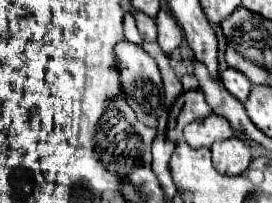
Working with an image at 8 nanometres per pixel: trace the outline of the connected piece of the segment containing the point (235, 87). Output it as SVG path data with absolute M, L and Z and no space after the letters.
M229 67L229 69L225 69L225 71L221 73L221 79L223 79L225 89L227 89L233 97L237 97L241 103L247 101L253 85L251 85L251 81L249 81L243 73L239 73L239 71L235 71L235 69Z

